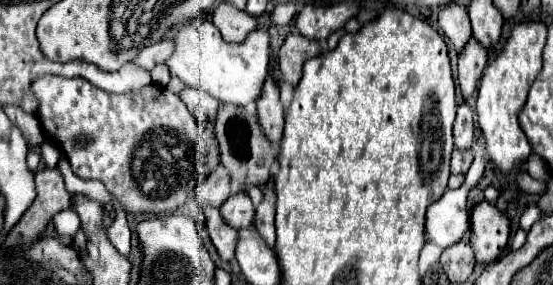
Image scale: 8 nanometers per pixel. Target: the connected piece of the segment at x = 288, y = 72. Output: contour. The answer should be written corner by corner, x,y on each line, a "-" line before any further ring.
291,32
279,50
281,80
289,82
291,86
297,86
301,80
301,70
305,60
319,54
321,54
321,44
317,40
309,40
297,32

